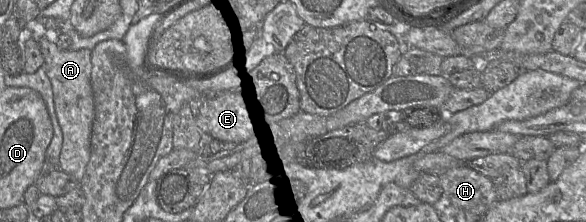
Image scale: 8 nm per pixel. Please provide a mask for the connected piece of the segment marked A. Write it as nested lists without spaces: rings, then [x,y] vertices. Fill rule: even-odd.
[[[30,33],[39,43],[44,57],[45,71],[50,79],[55,112],[63,134],[59,168],[81,182],[91,154],[91,133],[95,115],[91,88],[91,50],[61,50],[52,35]]]

